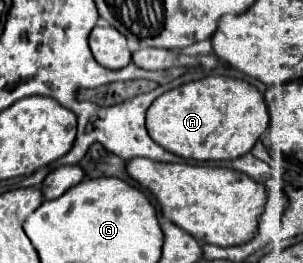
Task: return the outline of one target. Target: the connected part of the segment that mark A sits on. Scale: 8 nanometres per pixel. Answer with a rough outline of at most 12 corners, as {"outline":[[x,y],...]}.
{"outline":[[207,75],[157,97],[151,139],[229,161],[269,127],[247,81]]}

